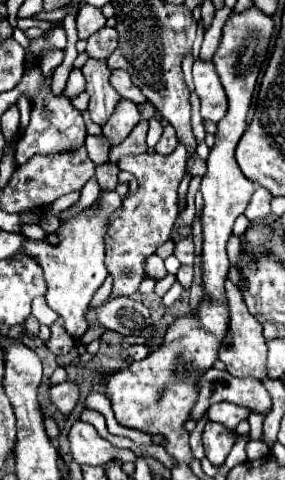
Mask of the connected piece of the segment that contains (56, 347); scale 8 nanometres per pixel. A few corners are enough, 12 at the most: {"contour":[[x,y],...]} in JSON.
{"contour":[[54,322],[48,348],[54,354],[68,354],[74,348],[62,322]]}

